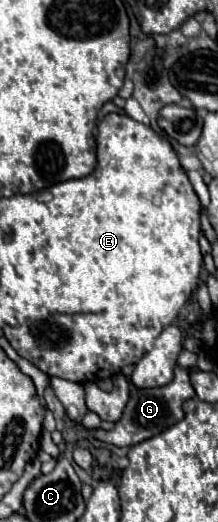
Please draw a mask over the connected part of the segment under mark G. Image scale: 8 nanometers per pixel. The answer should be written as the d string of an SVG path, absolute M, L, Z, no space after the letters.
M175 367L175 377L171 383L167 383L163 387L155 387L155 389L137 389L129 397L121 419L115 423L115 427L111 431L103 431L103 429L87 429L87 431L93 439L99 439L103 443L111 443L117 447L131 447L131 445L137 445L137 443L165 431L173 423L179 423L179 419L183 419L181 405L185 399L191 399L191 397L195 397L195 391L189 381L189 371L183 367Z

